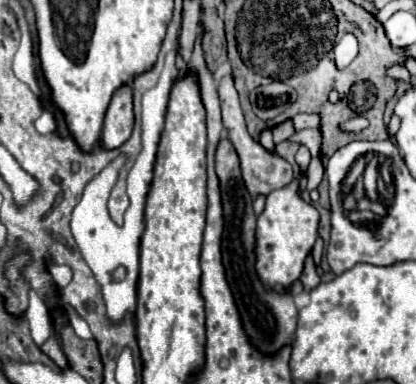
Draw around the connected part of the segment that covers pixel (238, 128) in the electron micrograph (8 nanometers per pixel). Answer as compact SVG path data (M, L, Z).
M223 77L219 81L219 99L221 99L221 111L223 111L223 123L225 123L225 129L229 133L229 139L231 143L235 145L235 151L241 159L241 175L243 175L243 181L245 181L245 187L251 195L251 199L255 199L257 195L269 195L271 191L275 189L281 189L285 185L289 185L293 181L293 171L291 171L291 165L269 153L261 143L253 141L251 135L247 133L247 127L245 127L245 119L243 119L243 113L241 113L241 105L239 105L239 95L237 95L237 89L233 85L233 77Z

